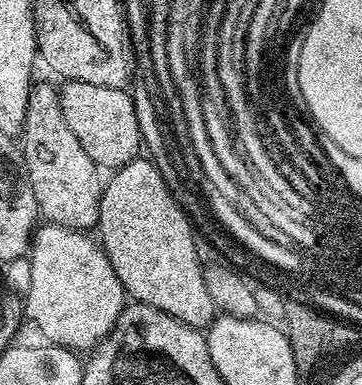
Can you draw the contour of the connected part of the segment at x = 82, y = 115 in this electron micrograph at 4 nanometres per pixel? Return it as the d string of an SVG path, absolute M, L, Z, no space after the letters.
M84 82L62 83L59 90L61 112L65 112L65 124L73 128L73 136L81 140L81 148L89 152L95 165L100 168L118 168L132 162L141 150L141 139L134 100L127 90L101 88L101 84Z

